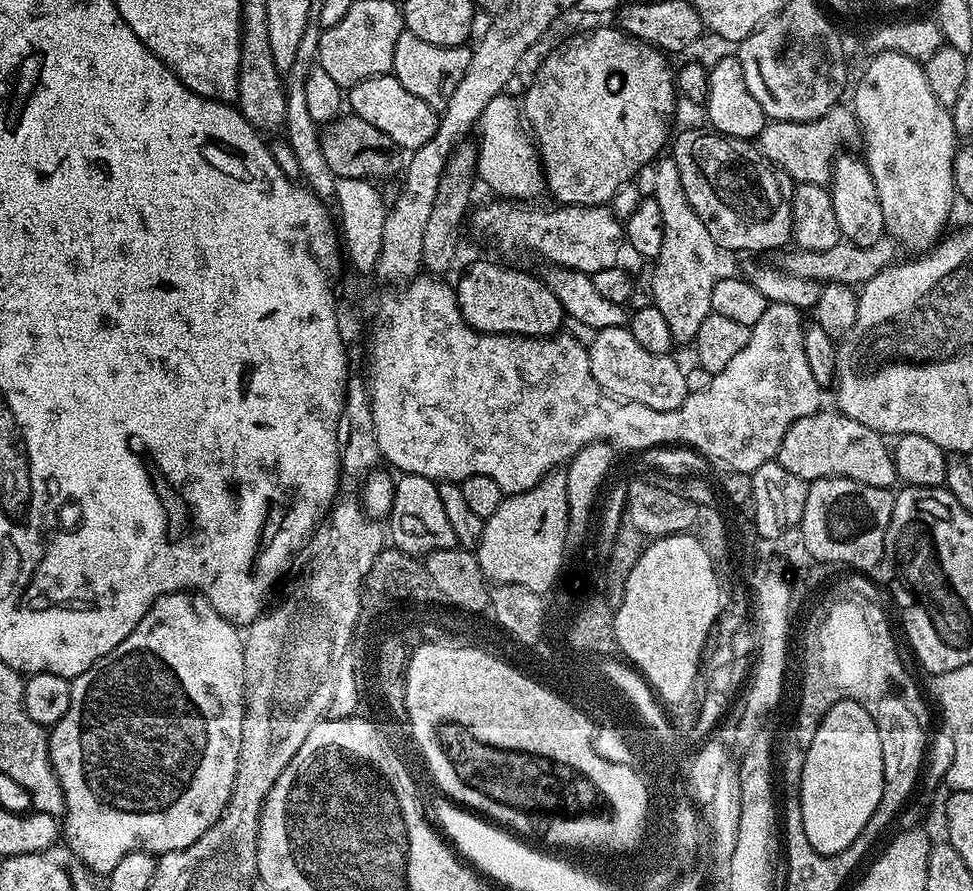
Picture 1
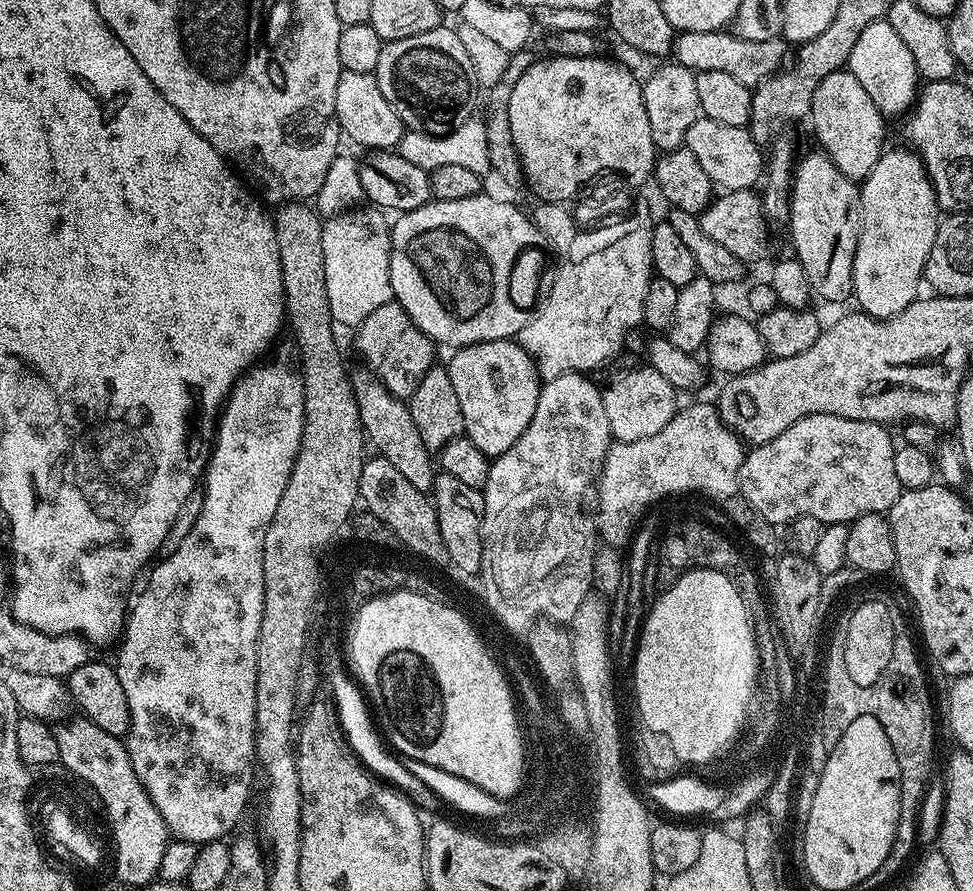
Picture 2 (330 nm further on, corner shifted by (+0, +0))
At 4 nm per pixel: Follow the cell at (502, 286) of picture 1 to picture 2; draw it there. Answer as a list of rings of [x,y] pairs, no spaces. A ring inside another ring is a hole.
[[[515,339],[478,342],[455,349],[449,356],[446,367],[454,394],[458,394],[458,406],[462,406],[464,435],[490,458],[506,454],[522,438],[522,430],[530,426],[534,406],[538,406],[542,381],[536,363]]]

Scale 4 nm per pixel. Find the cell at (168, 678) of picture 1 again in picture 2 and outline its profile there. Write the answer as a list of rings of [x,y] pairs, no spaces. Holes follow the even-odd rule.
[[[284,360],[264,363],[260,362],[249,368],[247,373],[232,385],[232,390],[228,393],[219,413],[208,463],[202,473],[204,497],[201,514],[198,515],[193,530],[183,539],[182,546],[163,557],[159,561],[161,564],[147,573],[148,585],[141,590],[140,597],[133,604],[131,601],[122,639],[119,641],[120,653],[117,654],[116,660],[114,659],[118,682],[122,682],[122,690],[126,690],[126,706],[130,706],[130,727],[126,737],[130,766],[134,766],[134,774],[138,774],[138,782],[142,782],[146,794],[150,794],[150,802],[158,806],[158,814],[162,814],[169,833],[176,840],[185,840],[197,846],[208,844],[211,840],[224,840],[227,832],[243,818],[248,795],[252,792],[252,768],[254,772],[256,764],[258,630],[262,630],[264,617],[264,575],[262,574],[264,543],[266,530],[270,530],[270,522],[274,518],[274,510],[278,510],[278,502],[282,502],[282,490],[286,490],[286,482],[294,470],[304,429],[304,383],[299,371],[293,365],[291,368]]]

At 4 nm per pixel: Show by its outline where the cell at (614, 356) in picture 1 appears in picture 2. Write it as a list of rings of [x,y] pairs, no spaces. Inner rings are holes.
[[[651,366],[643,367],[632,368],[629,372],[622,373],[609,388],[603,389],[606,422],[610,422],[613,441],[625,444],[626,442],[638,442],[642,438],[650,438],[654,434],[658,434],[658,430],[662,430],[662,426],[666,426],[666,422],[670,422],[670,418],[678,410],[677,389],[672,388],[670,382],[666,382],[666,378],[662,378],[662,374],[658,374],[658,370],[654,370]]]

